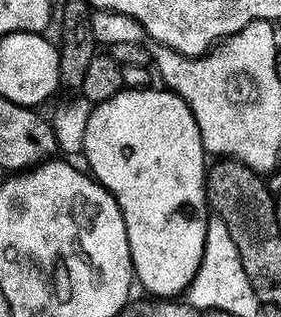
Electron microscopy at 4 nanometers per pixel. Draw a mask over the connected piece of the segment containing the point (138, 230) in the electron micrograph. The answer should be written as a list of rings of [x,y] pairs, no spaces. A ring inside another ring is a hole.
[[[127,88],[123,90],[120,96],[116,96],[104,104],[93,107],[90,112],[90,119],[88,120],[88,128],[86,129],[84,159],[86,158],[87,164],[85,163],[85,165],[88,167],[94,181],[102,183],[102,187],[114,197],[116,204],[120,204],[120,212],[124,212],[124,224],[128,228],[128,244],[130,245],[132,260],[134,261],[134,273],[136,275],[137,285],[139,287],[143,286],[150,293],[147,295],[153,296],[155,299],[174,300],[189,291],[194,278],[200,272],[202,261],[204,260],[204,252],[208,244],[208,228],[210,227],[212,217],[210,204],[206,200],[208,155],[202,143],[200,128],[196,124],[196,116],[192,112],[192,108],[188,108],[188,104],[180,95],[174,93],[174,91],[165,88],[154,89]]]

